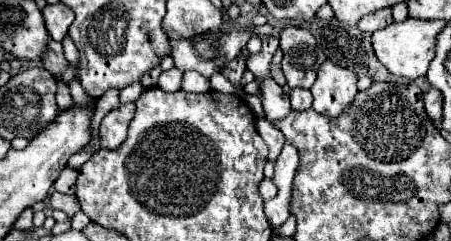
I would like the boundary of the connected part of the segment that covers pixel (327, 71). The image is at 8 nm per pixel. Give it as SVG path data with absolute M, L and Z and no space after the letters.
M328 60L320 66L318 78L310 92L314 96L312 108L316 112L320 112L328 118L338 118L358 92L356 74L352 70L346 70Z

